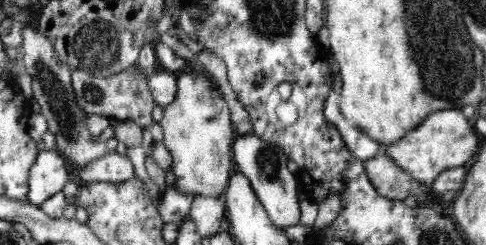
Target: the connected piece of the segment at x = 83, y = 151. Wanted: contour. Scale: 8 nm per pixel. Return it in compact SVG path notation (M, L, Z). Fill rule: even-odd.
M23 23L22 41L20 49L23 49L23 62L26 72L32 78L33 98L42 106L42 115L48 121L48 131L56 136L56 149L68 163L76 164L84 168L86 164L110 153L116 152L117 141L108 139L104 143L96 141L98 136L92 136L86 128L84 119L88 117L86 112L78 108L76 93L72 86L72 69L66 63L62 63L59 55L54 50L54 44L40 33L31 24Z

